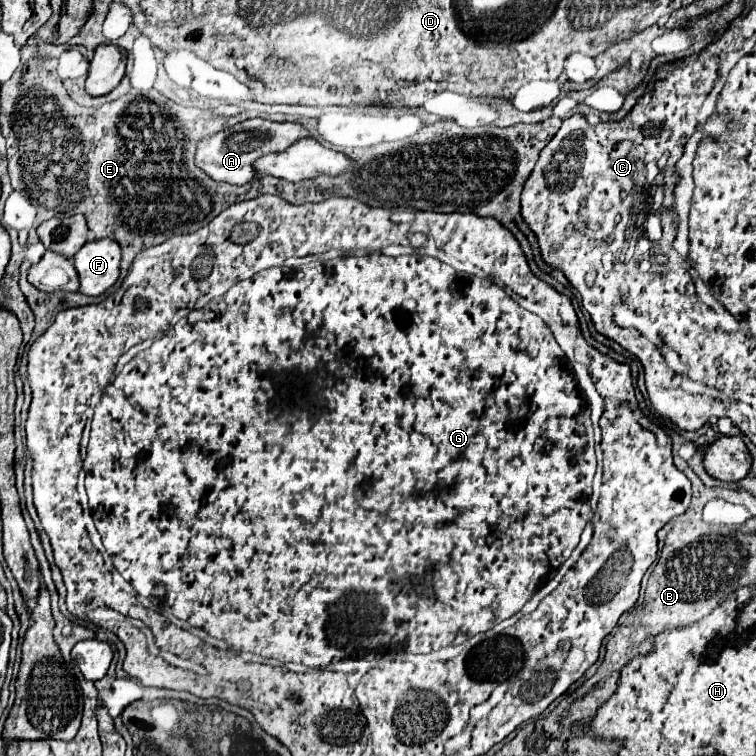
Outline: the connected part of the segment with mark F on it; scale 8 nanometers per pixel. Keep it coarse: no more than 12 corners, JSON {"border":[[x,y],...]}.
{"border":[[112,238],[86,242],[74,256],[80,292],[102,296],[120,276]]}

